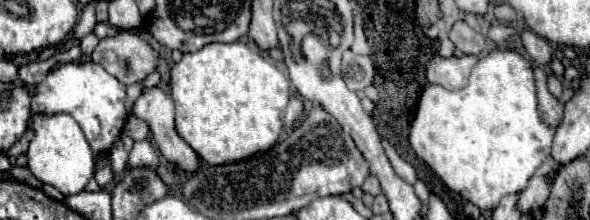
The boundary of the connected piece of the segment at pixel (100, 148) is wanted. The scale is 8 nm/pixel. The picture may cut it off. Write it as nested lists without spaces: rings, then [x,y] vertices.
[[[86,61],[84,65],[62,63],[58,69],[50,71],[48,77],[36,87],[36,95],[32,97],[32,113],[72,115],[90,143],[90,149],[94,153],[94,171],[96,171],[124,129],[128,117],[126,85],[122,85],[114,75],[110,75],[98,63],[92,61]]]

